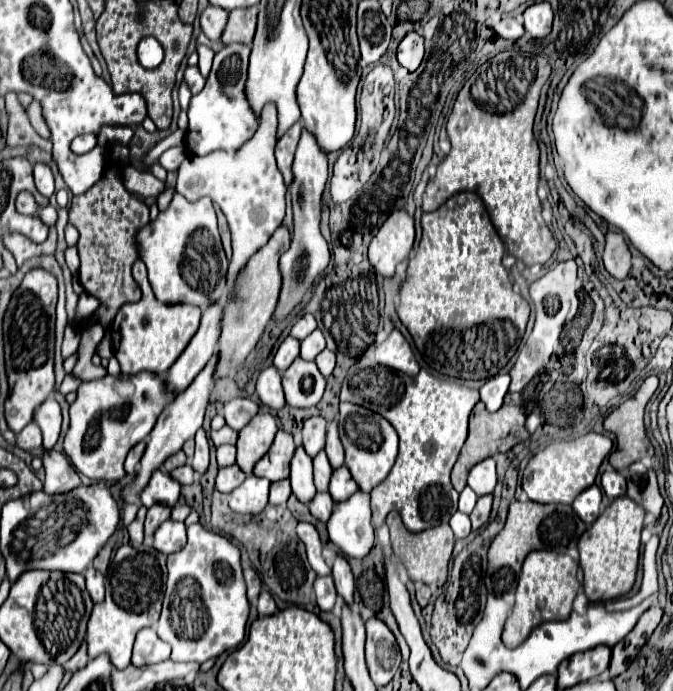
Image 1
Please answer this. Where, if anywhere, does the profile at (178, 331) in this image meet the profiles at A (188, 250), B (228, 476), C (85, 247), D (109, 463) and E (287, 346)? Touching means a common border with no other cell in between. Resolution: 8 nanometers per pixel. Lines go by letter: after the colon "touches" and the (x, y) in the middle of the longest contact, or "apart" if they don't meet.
A: touches (155, 295)
B: apart
C: touches (131, 301)
D: touches (142, 370)
E: apart

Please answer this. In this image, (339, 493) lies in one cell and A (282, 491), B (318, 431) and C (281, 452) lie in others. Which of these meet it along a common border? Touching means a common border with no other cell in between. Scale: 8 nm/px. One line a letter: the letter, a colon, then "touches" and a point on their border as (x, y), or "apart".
A: apart
B: apart
C: apart

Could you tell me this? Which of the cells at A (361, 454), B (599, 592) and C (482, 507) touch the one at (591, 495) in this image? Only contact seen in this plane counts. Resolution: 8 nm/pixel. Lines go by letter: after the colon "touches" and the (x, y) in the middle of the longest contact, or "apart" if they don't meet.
A: apart
B: touches (596, 518)
C: apart

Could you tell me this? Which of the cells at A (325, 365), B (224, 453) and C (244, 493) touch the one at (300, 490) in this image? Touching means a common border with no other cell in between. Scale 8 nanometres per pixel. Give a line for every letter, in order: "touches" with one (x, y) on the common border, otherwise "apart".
A: apart
B: apart
C: apart

